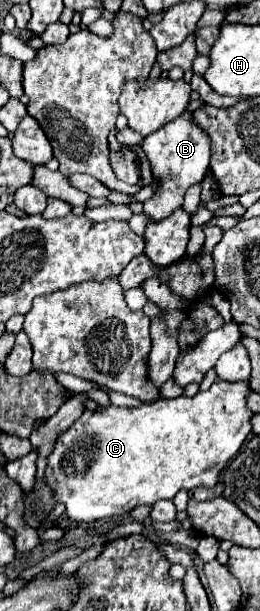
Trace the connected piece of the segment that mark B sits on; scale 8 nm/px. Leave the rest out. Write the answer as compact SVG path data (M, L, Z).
M185 111L179 119L147 135L141 143L141 149L147 155L153 179L157 181L155 195L149 201L145 201L145 213L149 217L149 223L155 223L179 209L183 205L185 189L189 189L195 183L201 183L201 179L205 177L209 169L209 139L205 131L199 131L199 127L195 127L195 123L191 121L191 113Z

